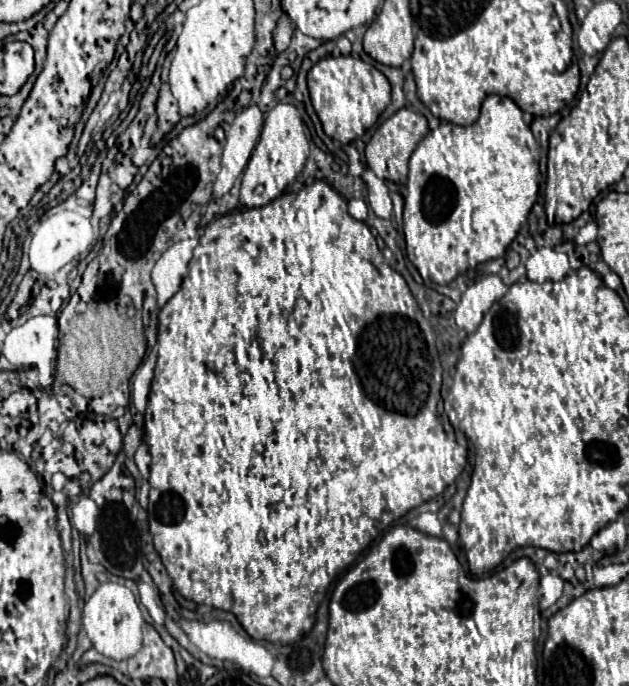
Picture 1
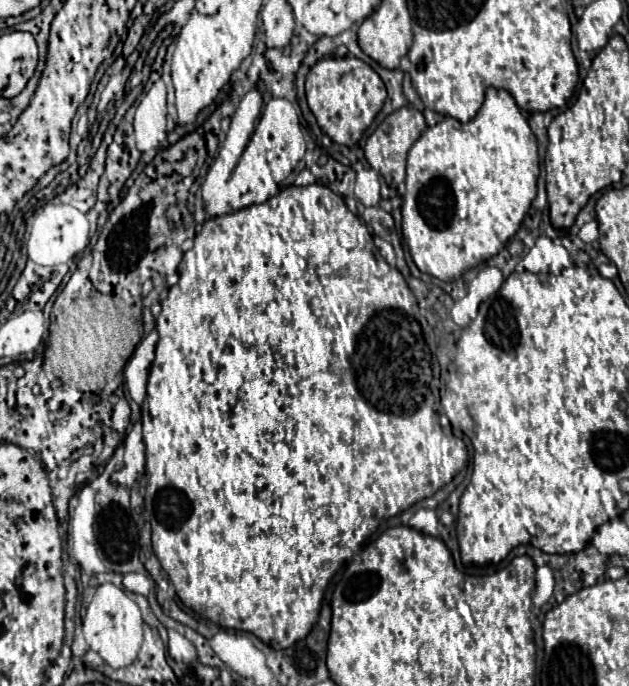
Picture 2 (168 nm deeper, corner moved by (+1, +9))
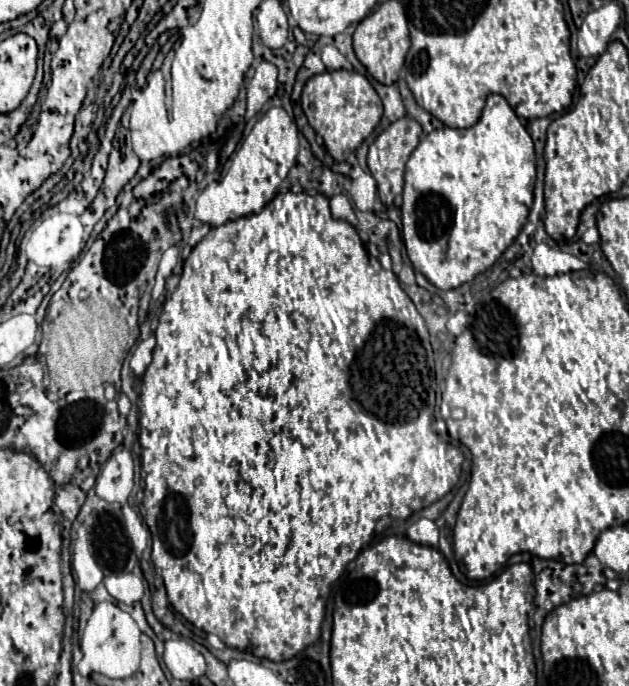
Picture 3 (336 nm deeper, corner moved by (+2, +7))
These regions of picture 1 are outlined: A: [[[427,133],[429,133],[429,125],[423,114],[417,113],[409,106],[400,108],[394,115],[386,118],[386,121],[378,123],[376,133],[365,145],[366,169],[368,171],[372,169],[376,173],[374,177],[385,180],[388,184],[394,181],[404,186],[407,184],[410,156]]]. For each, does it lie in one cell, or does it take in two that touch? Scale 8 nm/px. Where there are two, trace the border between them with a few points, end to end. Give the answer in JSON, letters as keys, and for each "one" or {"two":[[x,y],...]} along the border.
{"A":"one"}

